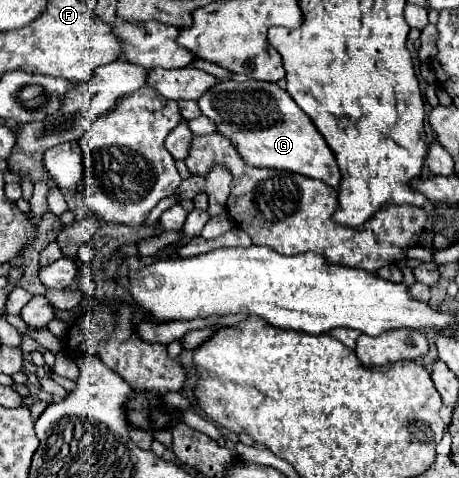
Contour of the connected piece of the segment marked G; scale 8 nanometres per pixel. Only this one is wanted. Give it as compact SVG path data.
M224 80L202 94L198 106L202 114L216 124L218 132L232 142L248 166L288 170L338 188L340 172L332 150L312 120L278 84L260 80Z

